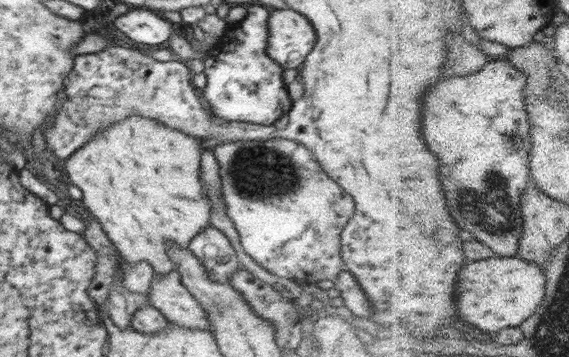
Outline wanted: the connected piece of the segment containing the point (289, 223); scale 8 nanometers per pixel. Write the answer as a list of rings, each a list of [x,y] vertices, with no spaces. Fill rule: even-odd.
[[[278,137],[262,141],[236,141],[220,147],[214,145],[213,149],[227,216],[234,222],[242,249],[258,265],[278,277],[288,277],[295,281],[298,277],[307,279],[308,283],[322,279],[334,280],[345,270],[341,256],[341,233],[342,227],[354,215],[354,201],[344,193],[342,187],[338,187],[338,183],[328,177],[314,160],[310,149],[297,141]],[[258,207],[270,209],[270,213],[258,213]]]

